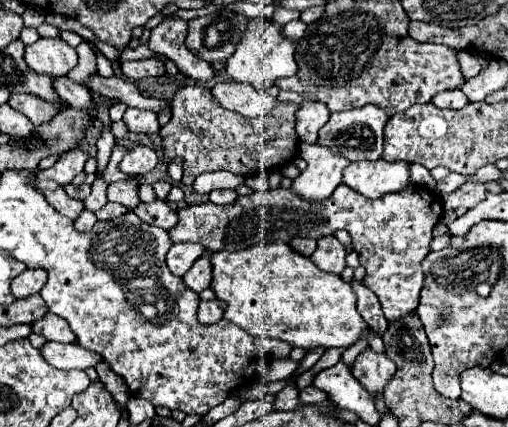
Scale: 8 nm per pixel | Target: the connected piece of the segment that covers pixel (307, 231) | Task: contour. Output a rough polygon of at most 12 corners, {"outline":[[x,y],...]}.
{"outline":[[347,185],[177,211],[171,241],[241,251],[349,231],[387,319],[413,311],[441,195]]}

